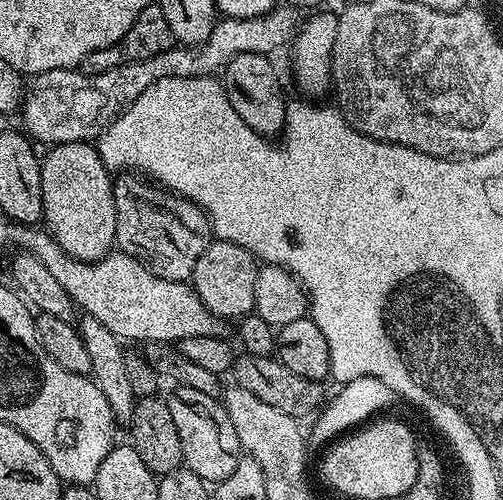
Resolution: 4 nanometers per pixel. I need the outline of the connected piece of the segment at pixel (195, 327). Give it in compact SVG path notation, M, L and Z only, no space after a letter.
M31 228L22 231L23 242L28 251L39 258L57 276L61 288L69 292L72 301L83 314L91 314L109 332L128 343L161 342L178 344L185 338L216 333L217 318L205 308L194 288L187 282L170 282L158 278L151 267L144 264L134 253L112 252L96 262L78 262L69 258L51 237L50 233L34 234Z

